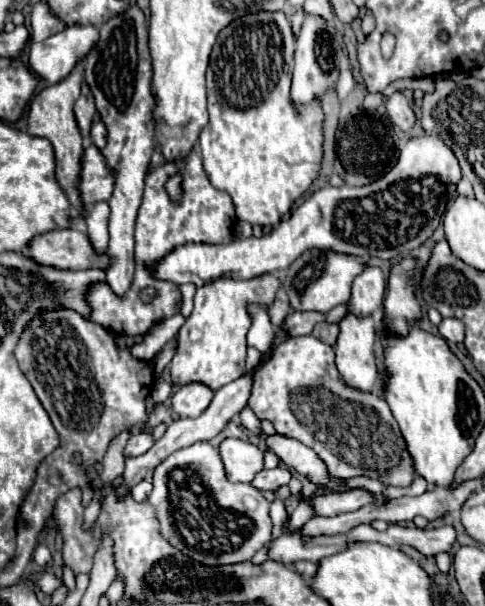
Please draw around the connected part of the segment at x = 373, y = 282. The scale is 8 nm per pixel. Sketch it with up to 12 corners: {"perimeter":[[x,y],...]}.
{"perimeter":[[365,266],[355,278],[349,310],[369,316],[383,306],[385,276]]}

